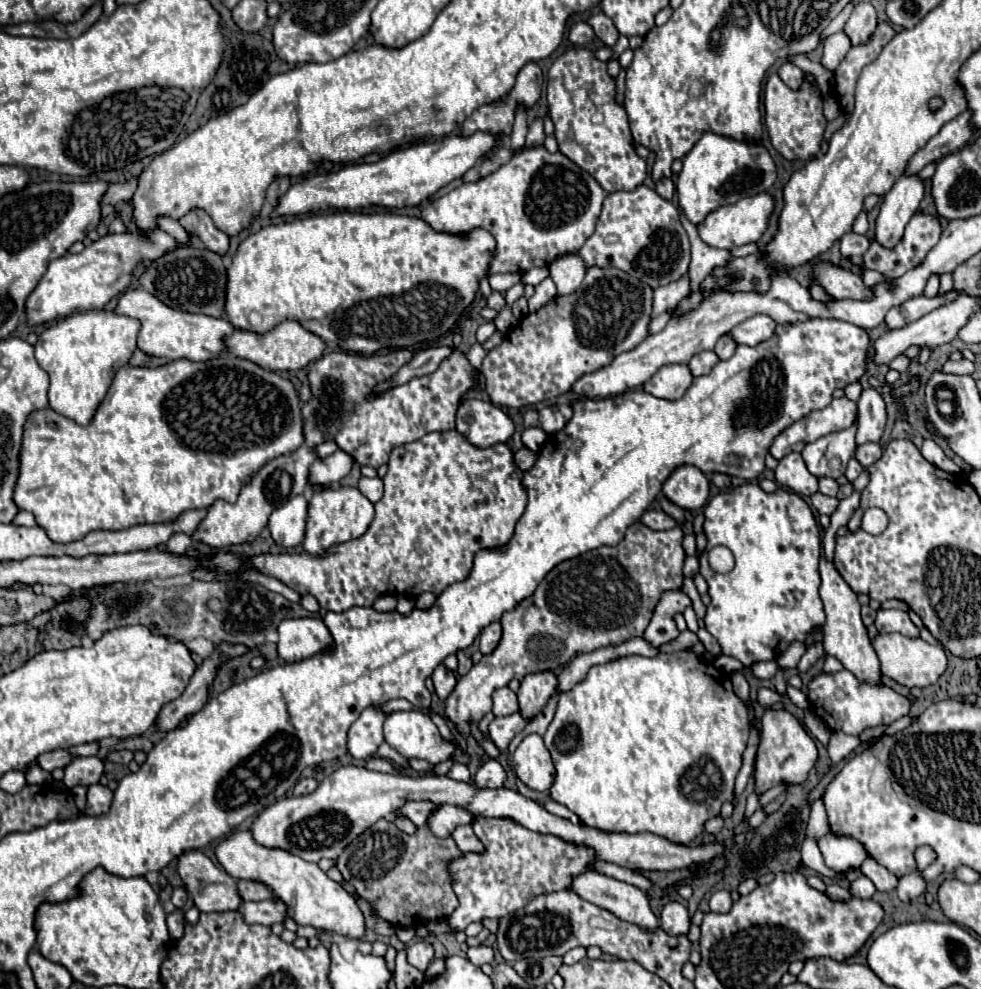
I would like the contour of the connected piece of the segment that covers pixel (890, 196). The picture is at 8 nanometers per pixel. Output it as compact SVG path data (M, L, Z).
M917 173L899 177L879 207L875 241L879 241L883 247L893 247L903 237L903 229L917 211L923 195L925 183Z

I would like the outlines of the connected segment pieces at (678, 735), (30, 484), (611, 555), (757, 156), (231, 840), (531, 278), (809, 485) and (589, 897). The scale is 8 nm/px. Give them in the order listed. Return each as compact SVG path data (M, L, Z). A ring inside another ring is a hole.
M691 651L659 653L657 657L651 657L651 659L639 657L639 655L623 657L623 659L607 663L607 665L591 667L585 681L577 683L571 691L567 691L559 697L555 717L549 723L547 733L543 735L545 747L549 749L553 763L555 763L555 775L553 775L553 785L549 787L549 795L553 801L559 801L569 811L577 813L585 825L599 827L601 831L623 831L623 833L631 833L631 835L633 833L655 833L655 835L661 835L673 843L693 841L703 831L703 823L709 817L719 815L721 805L731 799L733 781L741 769L747 739L749 739L747 709L745 709L743 701L735 695L727 673L719 671L715 665L709 667L709 663L701 661Z
M223 353L203 363L179 359L155 369L125 365L115 373L89 425L79 425L51 407L27 417L13 501L19 509L35 515L37 525L47 531L51 541L69 543L97 529L119 531L137 523L173 521L179 513L209 507L215 499L235 503L241 487L267 461L295 451L301 443L303 419L291 381L247 359Z
M637 521L627 529L617 547L593 549L551 569L529 599L501 617L503 637L495 651L473 665L445 699L445 715L457 733L469 737L471 725L477 725L491 711L491 693L505 687L511 679L523 679L525 673L545 669L555 671L567 665L577 653L589 653L643 635L661 593L681 589L685 559L681 541L681 527L651 531ZM531 639L535 641L529 643ZM547 639L553 643L547 643Z
M703 133L693 149L683 157L683 169L677 179L679 207L691 223L701 223L717 207L737 203L739 199L767 193L777 179L777 167L765 145L757 141L737 141L719 133Z
M249 829L233 831L227 839L219 841L215 847L217 861L221 867L235 879L253 879L271 887L273 895L287 903L297 925L311 925L315 929L341 933L353 939L361 939L365 933L363 915L355 903L355 899L335 881L331 881L325 871L319 869L317 863L309 863L291 855L289 851L277 847L263 847L255 843Z
M541 267L541 269L531 269L531 271L525 271L523 275L521 275L521 281L523 283L527 283L527 285L539 285L545 277L549 275L549 269L547 267Z
M801 453L785 455L779 461L775 469L775 481L801 495L811 495L817 491L817 479L815 475L811 475L811 471L807 471Z
M589 871L589 873L583 873L583 875L575 877L571 889L573 889L579 897L583 897L585 901L589 901L589 903L593 903L593 905L597 905L597 907L603 907L603 909L607 909L607 911L611 911L613 915L617 915L619 919L623 919L623 921L627 921L627 923L635 923L635 925L643 927L645 931L655 931L655 929L659 929L659 919L657 919L657 915L651 911L649 897L647 897L641 889L637 889L637 887L629 885L629 883L617 881L617 879L613 879L613 877L607 877L607 875L595 873L595 871Z

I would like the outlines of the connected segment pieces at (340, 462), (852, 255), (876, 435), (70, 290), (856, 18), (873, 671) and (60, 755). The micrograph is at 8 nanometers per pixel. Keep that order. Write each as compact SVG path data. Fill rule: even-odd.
M335 451L327 459L317 459L309 467L309 483L313 487L337 485L351 471L351 465L353 459L345 451Z
M851 231L841 237L841 255L849 257L857 265L861 265L861 257L867 249L869 249L869 239L865 235L857 235Z
M863 389L857 407L857 445L861 445L859 441L879 441L883 435L883 427L887 423L883 397L875 389Z
M135 229L131 233L125 231L105 235L85 247L85 251L79 255L67 253L67 257L59 257L49 263L43 279L27 297L27 321L31 325L39 325L67 317L75 311L103 309L113 297L119 297L131 285L133 271L139 263L155 261L177 247L181 247L181 243L177 243L177 239L163 229Z
M857 3L849 21L845 23L845 33L849 35L853 45L865 43L869 39L869 35L875 31L877 27L877 13L873 9L871 3Z
M821 557L819 561L819 573L821 573L821 599L825 607L827 621L823 625L823 647L829 655L837 657L845 669L849 669L853 675L857 675L861 681L867 683L881 683L881 671L879 671L879 659L877 653L867 637L867 629L861 621L861 605L857 601L857 593L843 581L843 577L837 573L831 561Z
M57 749L57 751L49 751L47 755L39 755L37 765L43 771L53 771L57 767L65 767L69 761L71 761L71 755L67 751L63 751L63 749Z

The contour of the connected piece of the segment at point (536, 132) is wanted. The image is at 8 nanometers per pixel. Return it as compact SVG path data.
M537 119L537 121L533 121L533 123L531 123L531 127L529 127L525 147L527 147L527 149L541 147L541 145L543 145L543 139L545 139L545 135L543 135L543 121L541 121L541 119Z

